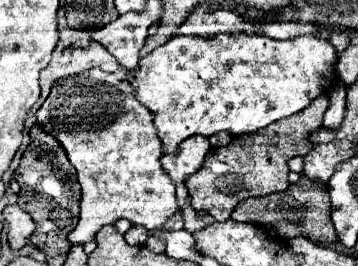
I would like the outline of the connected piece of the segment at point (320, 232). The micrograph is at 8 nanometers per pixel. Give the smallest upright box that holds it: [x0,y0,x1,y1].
[232,177,338,243]

